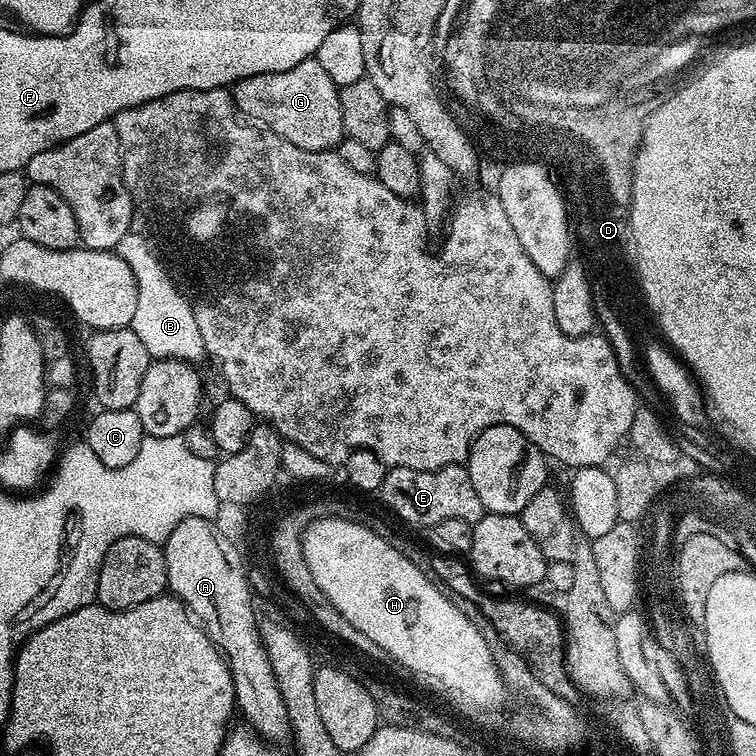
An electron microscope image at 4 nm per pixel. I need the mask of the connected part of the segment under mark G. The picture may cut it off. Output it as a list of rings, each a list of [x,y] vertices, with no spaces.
[[[314,58],[298,62],[290,70],[242,78],[231,85],[230,91],[235,111],[241,117],[286,138],[286,142],[294,142],[302,150],[326,152],[345,139],[340,89]]]

